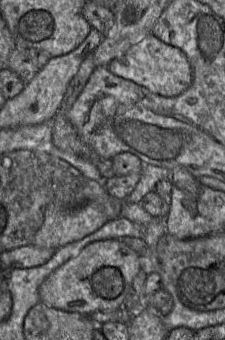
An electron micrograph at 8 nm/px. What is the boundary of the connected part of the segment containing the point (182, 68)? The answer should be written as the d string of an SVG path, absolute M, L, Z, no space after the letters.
M152 33L143 36L125 54L112 60L106 67L114 75L133 81L150 92L164 97L176 97L182 94L193 80L192 69L185 53L162 42Z

